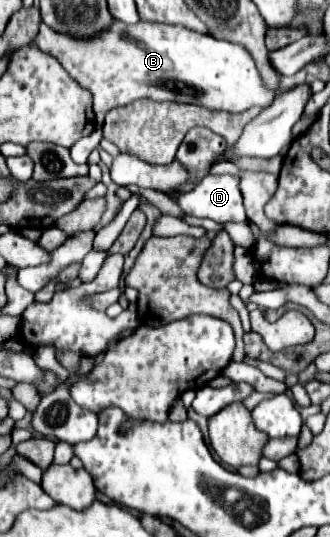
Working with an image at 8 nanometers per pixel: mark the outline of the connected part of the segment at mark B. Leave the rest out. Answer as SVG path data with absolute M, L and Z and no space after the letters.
M118 20L104 34L92 40L74 40L50 30L44 22L36 36L36 44L58 58L66 72L94 96L96 122L104 122L106 110L126 106L138 98L170 100L240 114L252 106L266 108L274 102L276 92L264 86L254 58L244 46L218 40L182 26L138 22L126 26Z

